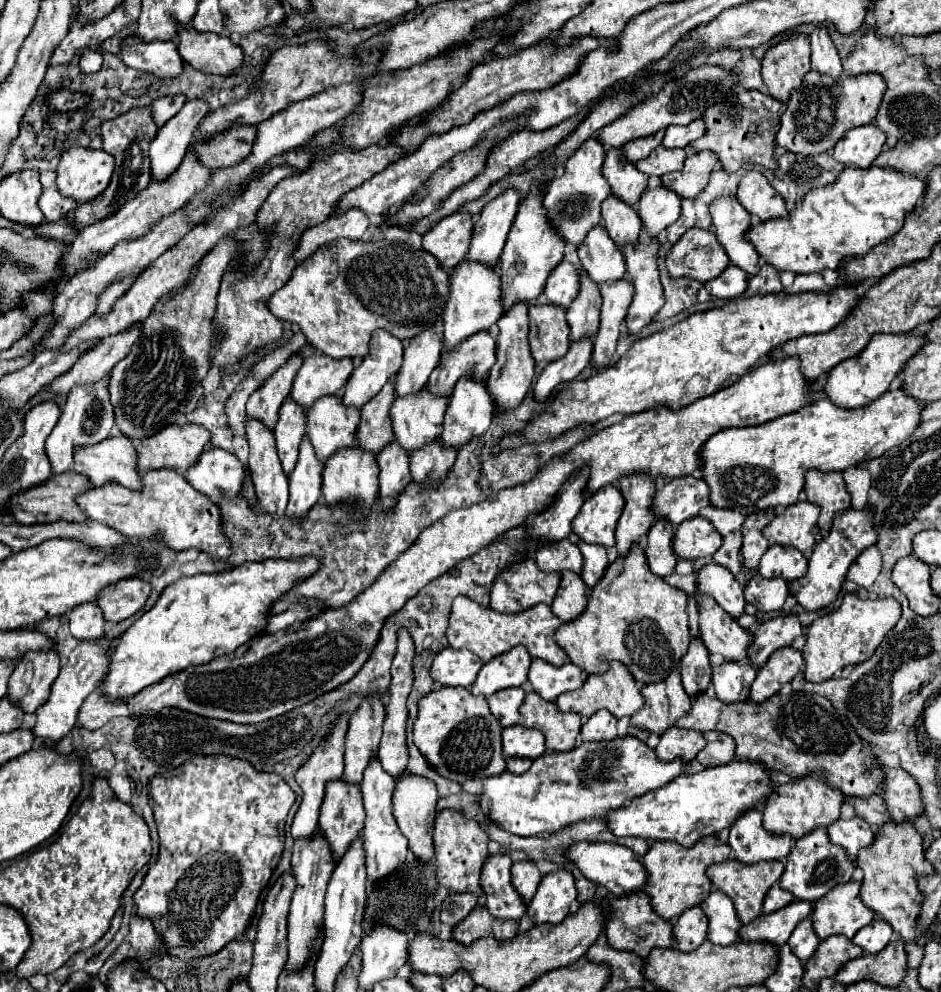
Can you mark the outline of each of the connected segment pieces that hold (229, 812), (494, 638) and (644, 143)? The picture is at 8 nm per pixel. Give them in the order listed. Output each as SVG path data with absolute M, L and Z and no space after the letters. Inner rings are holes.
M199 756L185 762L171 778L155 776L149 782L149 796L161 846L157 862L149 868L141 888L133 896L137 916L153 922L161 944L171 956L179 956L181 960L213 956L245 932L259 896L281 860L283 842L279 824L285 822L295 802L295 792L277 774L257 772L251 764L241 760L229 756ZM193 838L201 842L201 850L195 856L187 852Z
M459 596L453 602L449 628L447 628L447 640L449 640L449 646L453 648L465 648L477 654L483 664L499 654L509 652L513 646L523 644L533 658L541 658L553 666L563 666L567 656L553 640L553 634L561 624L563 622L557 616L553 616L551 608L545 604L533 606L521 614L499 614L499 612L493 612L491 608L479 606L477 602L465 596Z
M665 130L653 134L653 136L647 136L647 138L641 138L641 140L633 140L629 144L625 144L625 156L629 156L629 160L643 160L647 158L663 140L665 136Z

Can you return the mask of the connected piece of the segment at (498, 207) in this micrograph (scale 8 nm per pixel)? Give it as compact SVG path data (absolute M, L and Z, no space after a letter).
M507 188L503 194L493 198L481 210L481 214L477 214L471 248L467 254L469 260L477 260L485 264L499 262L509 228L519 208L519 200L521 194L515 188Z

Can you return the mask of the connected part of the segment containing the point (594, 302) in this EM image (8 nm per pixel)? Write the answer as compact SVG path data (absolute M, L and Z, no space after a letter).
M579 270L579 282L581 282L579 294L567 310L571 340L579 340L581 336L595 336L599 324L599 308L601 308L599 286L589 278L585 270Z

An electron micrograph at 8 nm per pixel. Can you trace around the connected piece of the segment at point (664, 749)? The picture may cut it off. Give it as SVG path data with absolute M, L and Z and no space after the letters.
M671 726L667 732L661 734L661 742L655 748L655 754L663 762L669 762L669 760L675 760L675 758L691 762L705 748L705 744L707 742L705 742L701 732Z

